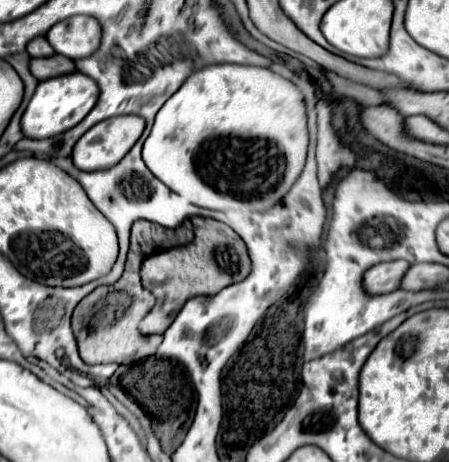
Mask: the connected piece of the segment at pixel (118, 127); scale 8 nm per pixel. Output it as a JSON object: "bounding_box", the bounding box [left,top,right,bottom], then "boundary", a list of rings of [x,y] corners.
{"bounding_box":[73,115,145,171],"boundary":[[[123,115],[123,117],[111,117],[105,119],[97,125],[93,125],[75,145],[73,149],[73,163],[75,167],[79,167],[81,171],[97,171],[97,169],[107,169],[117,165],[127,153],[129,149],[137,143],[137,139],[141,137],[145,129],[145,119],[139,115]]]}

